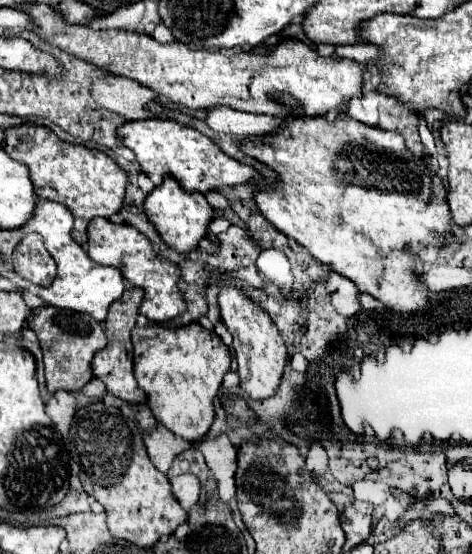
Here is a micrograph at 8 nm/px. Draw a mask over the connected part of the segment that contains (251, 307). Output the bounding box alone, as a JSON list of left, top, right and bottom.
[218,288,286,400]

